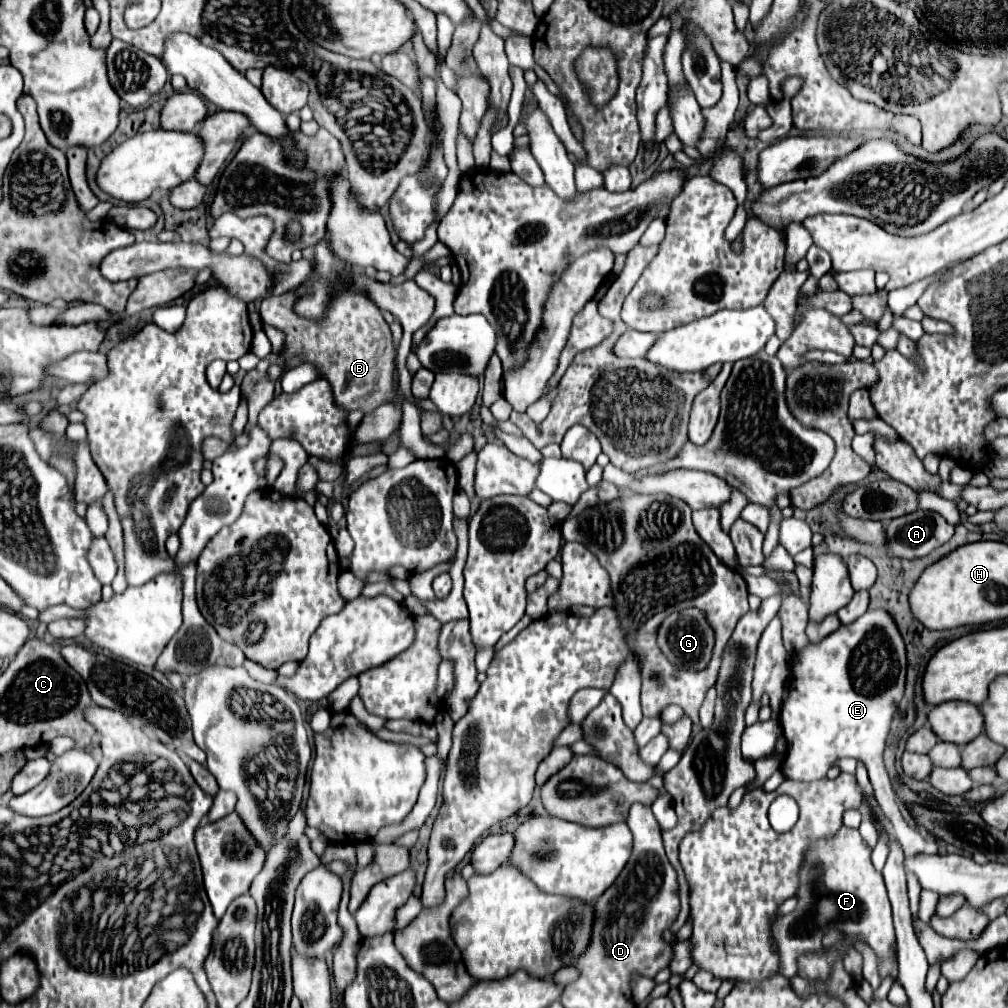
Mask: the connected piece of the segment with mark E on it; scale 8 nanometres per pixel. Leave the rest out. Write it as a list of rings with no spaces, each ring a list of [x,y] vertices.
[[[885,610],[865,612],[853,624],[841,626],[821,644],[809,644],[793,658],[793,680],[779,720],[789,746],[781,766],[785,778],[805,782],[819,780],[825,778],[829,764],[837,758],[851,756],[861,760],[869,770],[877,804],[891,820],[893,834],[905,856],[911,858],[919,854],[937,854],[937,844],[931,836],[921,834],[903,818],[883,766],[885,738],[905,690],[905,656],[903,638],[891,616]]]

